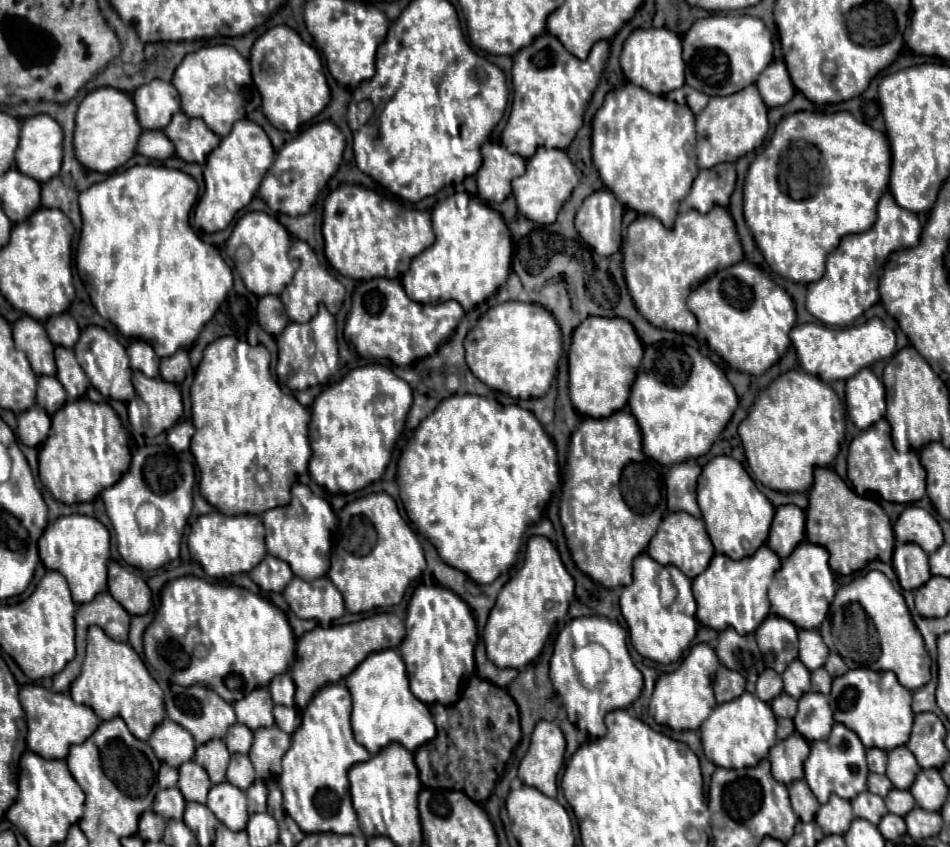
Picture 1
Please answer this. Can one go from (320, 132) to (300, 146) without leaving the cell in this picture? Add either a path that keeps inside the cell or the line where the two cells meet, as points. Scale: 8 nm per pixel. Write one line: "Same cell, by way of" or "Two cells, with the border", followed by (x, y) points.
Same cell, by way of (307, 135)

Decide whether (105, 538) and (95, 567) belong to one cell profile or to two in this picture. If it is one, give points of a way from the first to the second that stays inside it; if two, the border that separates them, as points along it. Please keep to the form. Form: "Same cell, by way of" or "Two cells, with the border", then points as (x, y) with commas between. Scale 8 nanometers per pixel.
Same cell, by way of (100, 561)

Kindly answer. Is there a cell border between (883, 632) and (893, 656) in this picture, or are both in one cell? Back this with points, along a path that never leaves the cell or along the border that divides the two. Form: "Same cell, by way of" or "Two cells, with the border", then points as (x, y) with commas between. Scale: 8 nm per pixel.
Same cell, by way of (895, 643)

